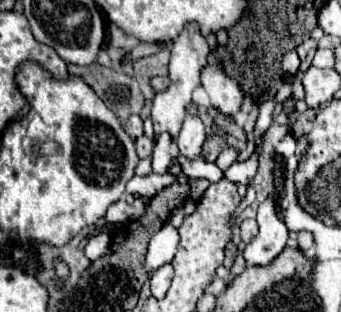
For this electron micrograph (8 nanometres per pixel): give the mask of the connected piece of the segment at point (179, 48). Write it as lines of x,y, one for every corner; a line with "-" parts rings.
187,23
179,37
173,39
171,43
171,59
169,59
169,79
171,85
165,91
159,91
153,99
153,109
151,109
151,119
155,127
155,135
163,133
167,129
171,137
179,135
179,125
183,123
183,117
187,115
187,107
191,105
191,93
199,85
199,73
207,65
207,55
209,55
209,45
205,35
201,33
197,23

